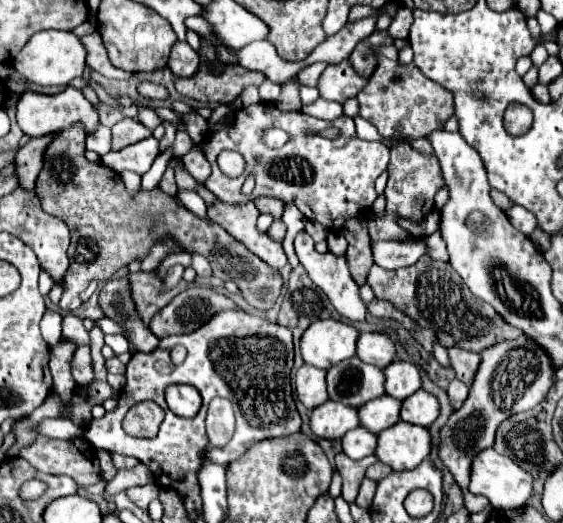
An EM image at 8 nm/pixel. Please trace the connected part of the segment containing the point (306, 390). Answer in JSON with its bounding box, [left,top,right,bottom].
[296,363,328,411]

